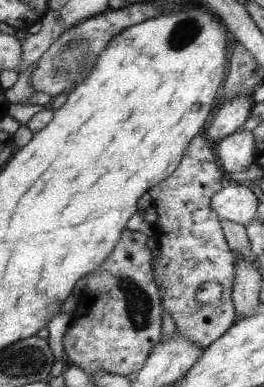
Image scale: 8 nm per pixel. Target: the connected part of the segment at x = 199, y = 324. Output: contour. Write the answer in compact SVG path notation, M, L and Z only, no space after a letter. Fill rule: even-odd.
M196 135L188 143L176 171L146 191L158 215L152 225L154 239L158 241L158 255L152 259L152 271L162 297L162 313L172 319L176 333L198 345L202 351L210 343L218 341L218 337L238 321L238 313L232 303L234 253L224 239L218 213L210 207L214 193L222 189L220 177L224 175L228 173L218 167L212 143ZM204 283L218 283L224 289L218 303L210 307L196 299L196 289Z

